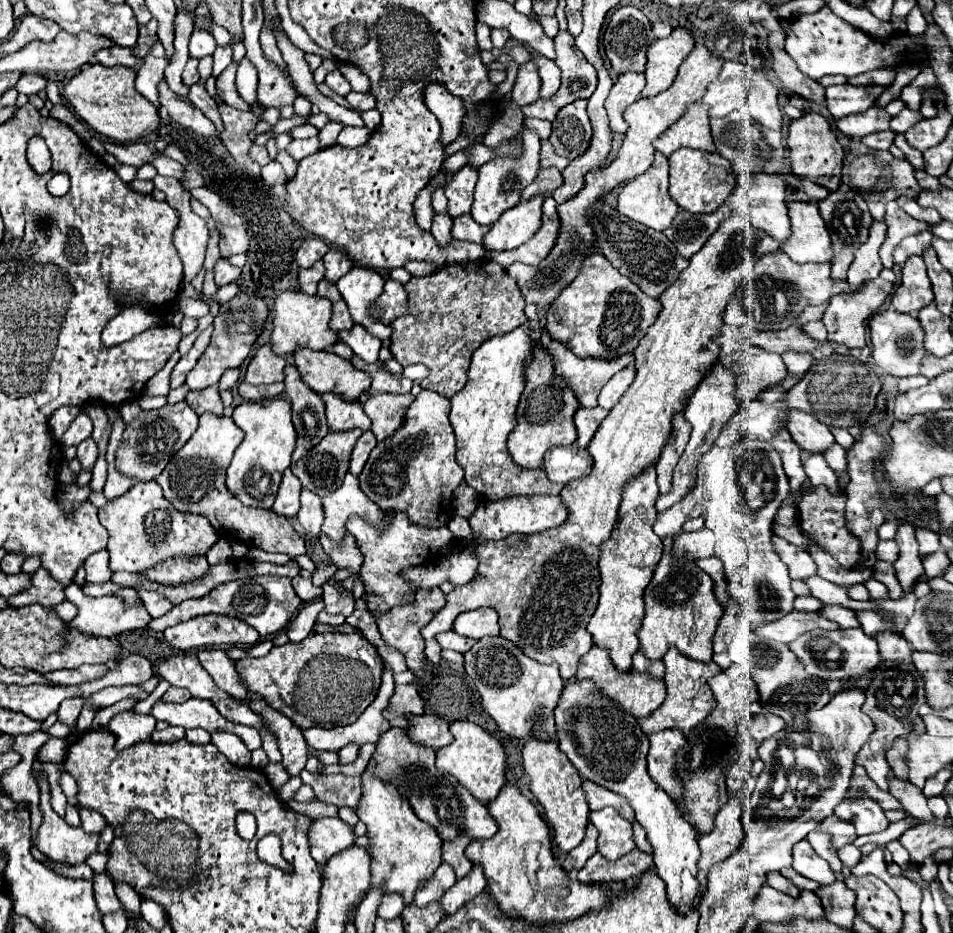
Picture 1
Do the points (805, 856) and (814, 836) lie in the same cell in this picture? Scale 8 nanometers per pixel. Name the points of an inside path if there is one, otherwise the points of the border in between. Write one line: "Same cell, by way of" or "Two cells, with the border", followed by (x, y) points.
Two cells, with the border (804, 840), (811, 844), (817, 855), (820, 855), (829, 862), (834, 872)

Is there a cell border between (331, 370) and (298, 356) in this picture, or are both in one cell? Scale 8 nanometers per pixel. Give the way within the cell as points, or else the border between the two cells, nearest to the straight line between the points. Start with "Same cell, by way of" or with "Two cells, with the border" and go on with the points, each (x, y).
Same cell, by way of (310, 368)

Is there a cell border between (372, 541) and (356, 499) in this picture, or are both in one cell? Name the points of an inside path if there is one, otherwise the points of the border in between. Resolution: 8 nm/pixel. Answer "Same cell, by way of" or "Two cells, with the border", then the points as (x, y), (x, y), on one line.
Two cells, with the border (348, 532), (346, 524), (352, 516), (364, 519), (370, 526), (383, 532), (389, 528), (396, 511)

